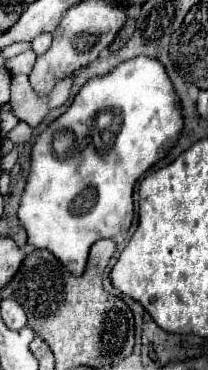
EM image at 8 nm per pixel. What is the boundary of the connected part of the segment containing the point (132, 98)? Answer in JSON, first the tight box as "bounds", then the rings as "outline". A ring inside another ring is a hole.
{"bounds":[17,56,183,276],"outline":[[[137,56],[115,70],[91,78],[75,96],[69,110],[51,122],[33,144],[31,170],[25,192],[17,210],[19,222],[27,232],[27,242],[35,250],[49,250],[71,274],[79,276],[85,270],[89,248],[101,238],[115,238],[127,232],[133,222],[133,186],[135,182],[171,148],[183,128],[183,116],[177,106],[177,94],[165,68],[159,60]],[[59,130],[73,132],[77,150],[71,158],[61,160],[53,154],[53,138]]]}

